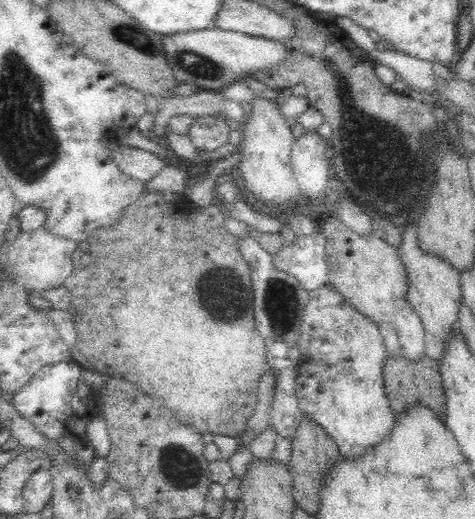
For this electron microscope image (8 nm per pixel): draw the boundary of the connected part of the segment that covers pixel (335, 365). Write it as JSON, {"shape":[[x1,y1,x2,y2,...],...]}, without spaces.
{"shape":[[327,283,308,292,298,348,300,365,297,367,296,395,299,408,304,416,324,428,328,437,337,445,339,455,360,458,367,449,384,441,394,427,394,415,388,407,383,376,384,359,388,354,378,325,356,311,340,292]]}

